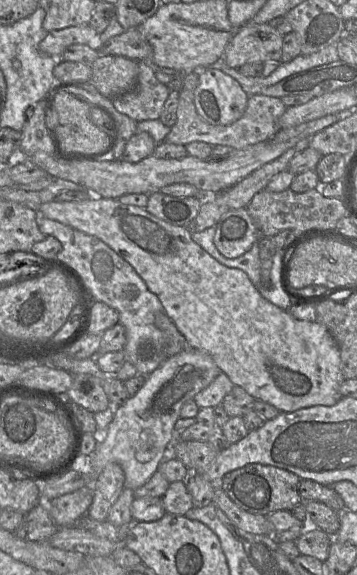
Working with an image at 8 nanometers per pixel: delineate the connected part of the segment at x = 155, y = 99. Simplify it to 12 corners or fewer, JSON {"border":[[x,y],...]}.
{"border":[[138,61],[136,87],[112,99],[136,122],[157,120],[170,87]]}

